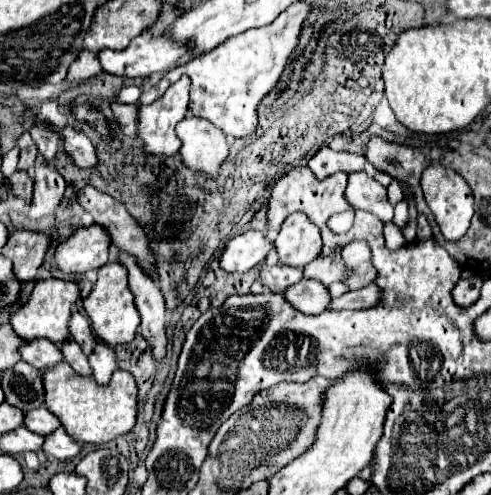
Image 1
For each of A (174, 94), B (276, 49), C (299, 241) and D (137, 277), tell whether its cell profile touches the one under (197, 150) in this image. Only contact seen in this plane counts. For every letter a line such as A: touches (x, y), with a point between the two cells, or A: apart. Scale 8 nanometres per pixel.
A: touches (177, 134)
B: touches (211, 123)
C: apart
D: apart

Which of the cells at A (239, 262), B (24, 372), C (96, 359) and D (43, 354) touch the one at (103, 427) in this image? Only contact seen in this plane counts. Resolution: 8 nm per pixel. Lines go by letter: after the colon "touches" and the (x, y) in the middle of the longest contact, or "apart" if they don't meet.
A: apart
B: touches (44, 388)
C: touches (108, 383)
D: touches (53, 365)

